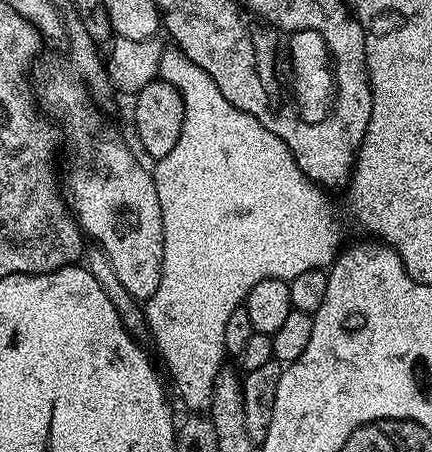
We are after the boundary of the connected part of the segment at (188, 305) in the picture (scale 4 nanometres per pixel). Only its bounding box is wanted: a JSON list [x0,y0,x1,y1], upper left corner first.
[143,48,342,412]

